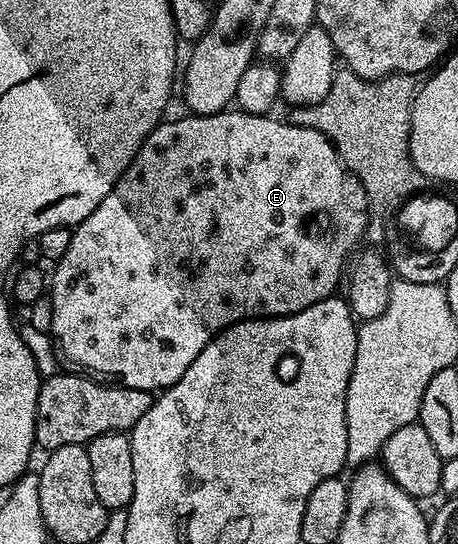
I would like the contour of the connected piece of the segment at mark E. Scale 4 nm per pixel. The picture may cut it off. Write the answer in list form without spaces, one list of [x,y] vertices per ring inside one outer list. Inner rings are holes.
[[[224,110],[214,113],[212,116],[194,114],[185,116],[184,120],[169,121],[170,119],[168,119],[166,122],[160,123],[159,127],[151,131],[149,138],[145,138],[141,150],[133,158],[133,162],[125,170],[125,174],[121,174],[121,178],[115,183],[113,190],[109,190],[109,194],[105,194],[105,198],[101,198],[101,206],[97,206],[97,210],[93,210],[93,214],[89,214],[89,218],[85,218],[75,225],[69,238],[69,250],[65,250],[65,254],[61,254],[61,258],[54,261],[53,268],[55,268],[55,273],[52,271],[49,276],[49,301],[51,300],[51,326],[49,326],[49,332],[54,339],[56,349],[61,353],[62,359],[64,361],[65,359],[72,360],[79,367],[76,369],[86,370],[88,373],[100,372],[103,375],[100,377],[103,378],[116,376],[119,379],[116,381],[124,388],[136,388],[137,390],[145,390],[152,394],[158,393],[160,390],[172,388],[181,378],[181,374],[185,374],[185,370],[189,370],[189,366],[193,366],[193,358],[197,358],[197,354],[201,354],[201,350],[205,350],[207,343],[218,332],[224,332],[229,326],[239,324],[243,320],[262,320],[273,316],[288,316],[294,312],[305,310],[305,306],[313,306],[313,302],[321,302],[325,297],[332,295],[336,291],[335,287],[338,284],[340,287],[341,281],[345,276],[345,261],[356,251],[355,243],[362,238],[363,231],[367,228],[367,220],[369,221],[367,195],[361,186],[361,182],[352,172],[347,171],[347,165],[339,159],[335,145],[328,140],[325,134],[321,134],[312,128],[303,128],[299,124],[288,122],[286,119],[283,119],[284,121],[274,120],[274,115],[271,114],[254,116],[248,112]]]

